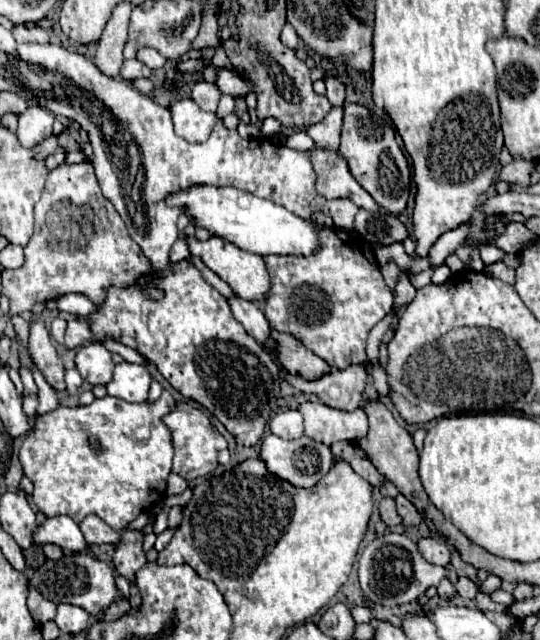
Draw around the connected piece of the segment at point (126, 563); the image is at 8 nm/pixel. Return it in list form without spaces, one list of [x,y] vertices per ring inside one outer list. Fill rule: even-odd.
[[[128,530],[128,547],[117,551],[117,559],[113,559],[116,572],[130,582],[130,604],[134,610],[140,606],[138,590],[134,586],[134,572],[146,564],[146,552],[142,548],[142,540],[144,534],[140,530]]]

